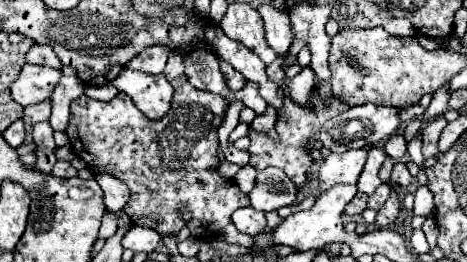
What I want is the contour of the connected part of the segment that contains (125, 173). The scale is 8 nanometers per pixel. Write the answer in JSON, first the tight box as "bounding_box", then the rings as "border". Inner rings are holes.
{"bounding_box":[66,50,250,238],"border":[[[176,50],[168,56],[164,74],[174,86],[172,106],[164,118],[156,122],[144,118],[122,92],[110,102],[82,95],[70,106],[66,136],[76,156],[82,156],[92,172],[108,172],[126,182],[132,198],[124,212],[130,214],[134,224],[154,228],[160,234],[178,234],[180,228],[188,226],[196,238],[202,238],[202,228],[220,232],[230,224],[234,210],[250,206],[248,196],[240,192],[236,182],[218,180],[218,174],[208,172],[220,162],[218,126],[224,120],[228,100],[192,88],[184,74],[184,54],[176,54]],[[182,208],[192,214],[192,220],[182,218]]]}

